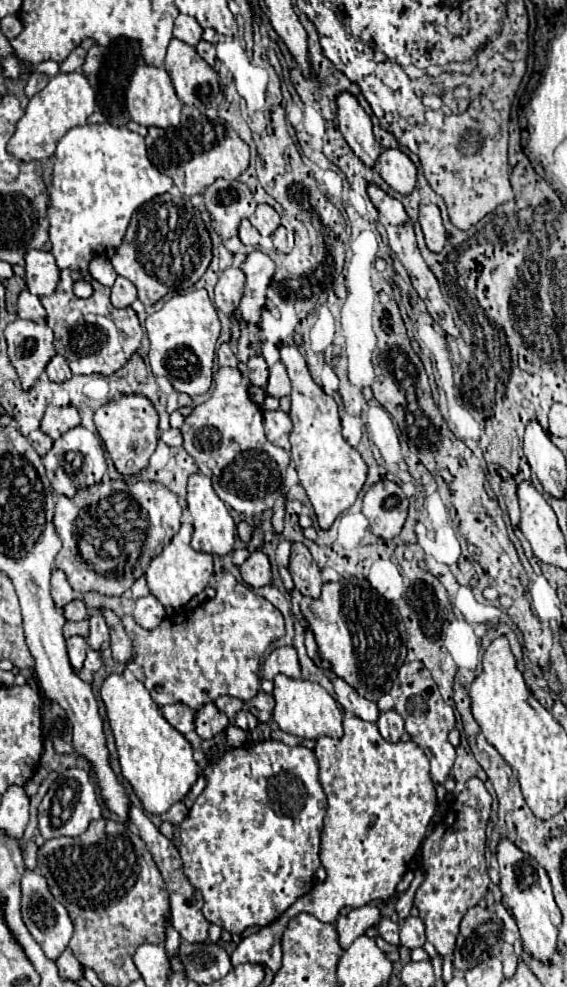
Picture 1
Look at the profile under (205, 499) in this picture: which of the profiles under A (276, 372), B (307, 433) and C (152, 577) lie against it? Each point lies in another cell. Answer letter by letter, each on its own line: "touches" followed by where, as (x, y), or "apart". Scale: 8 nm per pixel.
A: apart
B: apart
C: touches (193, 547)

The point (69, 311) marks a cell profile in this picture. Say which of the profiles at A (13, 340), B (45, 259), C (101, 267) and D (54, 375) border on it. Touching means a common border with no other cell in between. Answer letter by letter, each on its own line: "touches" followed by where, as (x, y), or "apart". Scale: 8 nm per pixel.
A: touches (53, 336)
B: touches (54, 288)
C: touches (98, 281)
D: touches (66, 362)

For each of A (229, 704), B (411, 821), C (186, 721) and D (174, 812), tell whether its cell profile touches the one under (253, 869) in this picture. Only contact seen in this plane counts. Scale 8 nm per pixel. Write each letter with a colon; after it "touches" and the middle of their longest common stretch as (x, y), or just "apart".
A: apart
B: touches (325, 807)
C: apart
D: touches (184, 818)

